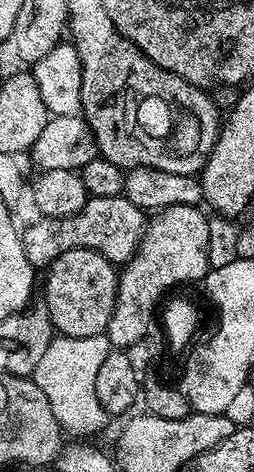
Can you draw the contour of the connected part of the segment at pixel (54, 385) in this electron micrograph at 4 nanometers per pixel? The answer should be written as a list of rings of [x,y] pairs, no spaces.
[[[100,334],[82,338],[57,336],[47,352],[43,352],[43,360],[39,360],[31,377],[43,396],[47,396],[47,404],[51,404],[51,412],[55,412],[55,420],[62,431],[97,434],[111,422],[111,415],[105,411],[103,404],[99,404],[99,396],[95,396],[95,376],[99,376],[99,367],[103,360],[107,360],[110,349],[108,337]]]

